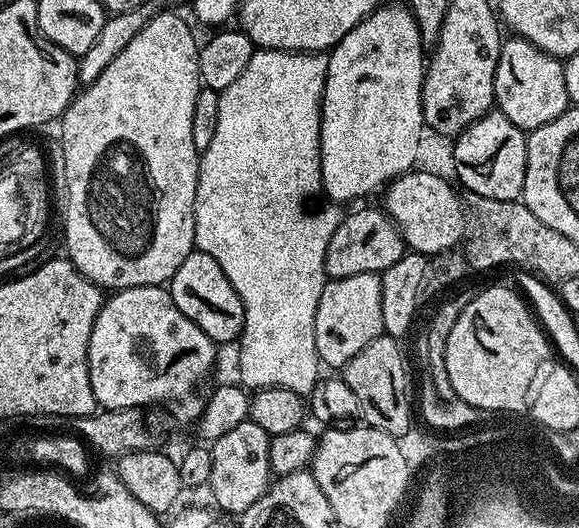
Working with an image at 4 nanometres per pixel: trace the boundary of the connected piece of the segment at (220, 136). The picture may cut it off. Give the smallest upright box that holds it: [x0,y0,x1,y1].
[195,49,345,396]

